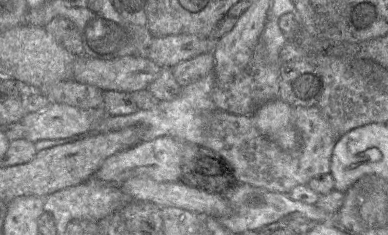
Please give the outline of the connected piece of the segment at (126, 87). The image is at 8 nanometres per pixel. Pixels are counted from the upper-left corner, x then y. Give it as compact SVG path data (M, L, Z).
M81 55L76 57L71 79L104 91L132 93L147 89L162 68L142 55L102 60Z

